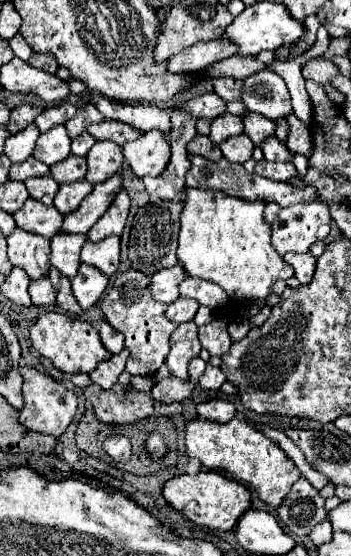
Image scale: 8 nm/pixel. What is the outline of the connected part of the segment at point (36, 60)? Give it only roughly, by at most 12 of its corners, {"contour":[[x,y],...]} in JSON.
{"contour":[[37,55],[29,59],[29,65],[55,75],[57,61],[55,57]]}

